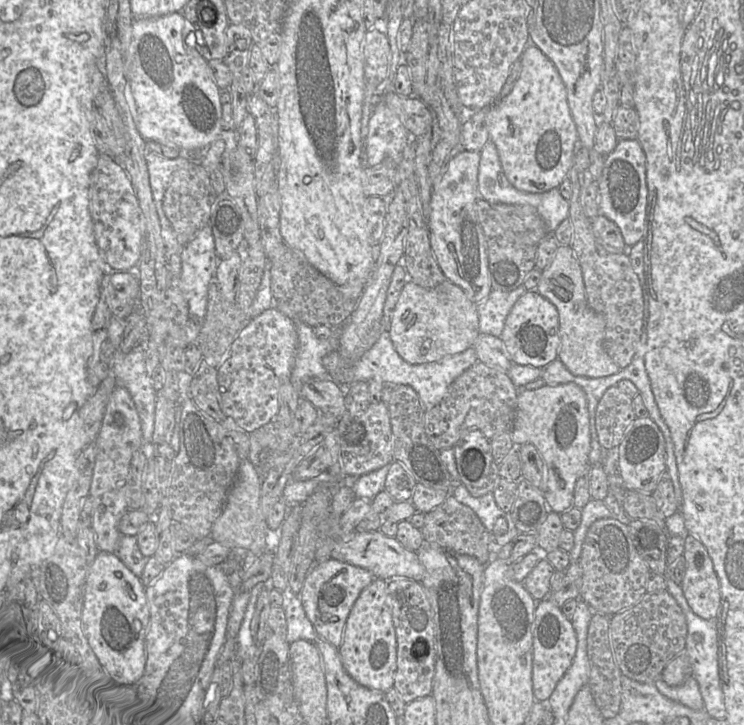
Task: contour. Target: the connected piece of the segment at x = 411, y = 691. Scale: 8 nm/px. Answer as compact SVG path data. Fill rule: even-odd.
M375 577L356 600L338 650L345 670L360 685L383 692L394 688L406 703L431 695L435 623L423 585L402 577Z

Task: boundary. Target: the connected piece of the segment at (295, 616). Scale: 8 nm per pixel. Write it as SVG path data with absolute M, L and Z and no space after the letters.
M282 591L282 593L285 597L282 607L287 620L286 641L288 644L297 640L306 640L312 643L322 640L307 617L299 596L292 591Z

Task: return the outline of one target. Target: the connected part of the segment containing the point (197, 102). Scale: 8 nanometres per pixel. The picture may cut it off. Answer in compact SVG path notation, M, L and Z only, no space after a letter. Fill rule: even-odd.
M181 12L161 17L133 18L123 58L125 97L136 128L146 141L156 141L178 148L184 154L192 154L205 150L221 133L221 90L213 79L208 61L185 45L184 28L185 18Z

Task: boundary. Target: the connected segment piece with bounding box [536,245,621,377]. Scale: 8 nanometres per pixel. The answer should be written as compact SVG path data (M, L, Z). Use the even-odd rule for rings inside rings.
M560 245L557 248L552 263L541 271L536 292L552 302L558 310L561 343L557 359L572 374L603 377L621 370L604 349L605 320L588 305L582 270L574 251L569 246Z

